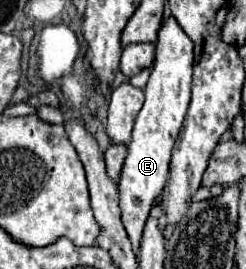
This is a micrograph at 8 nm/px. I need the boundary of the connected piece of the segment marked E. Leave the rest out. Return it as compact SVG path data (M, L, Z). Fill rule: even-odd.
M169 16L163 18L159 36L157 36L157 54L153 70L145 88L145 104L135 120L133 138L127 146L127 158L121 170L119 190L121 190L121 218L133 248L139 248L145 220L149 216L155 198L163 192L169 178L169 160L171 148L179 136L189 98L191 98L191 74L193 74L193 42L181 30L179 22Z

